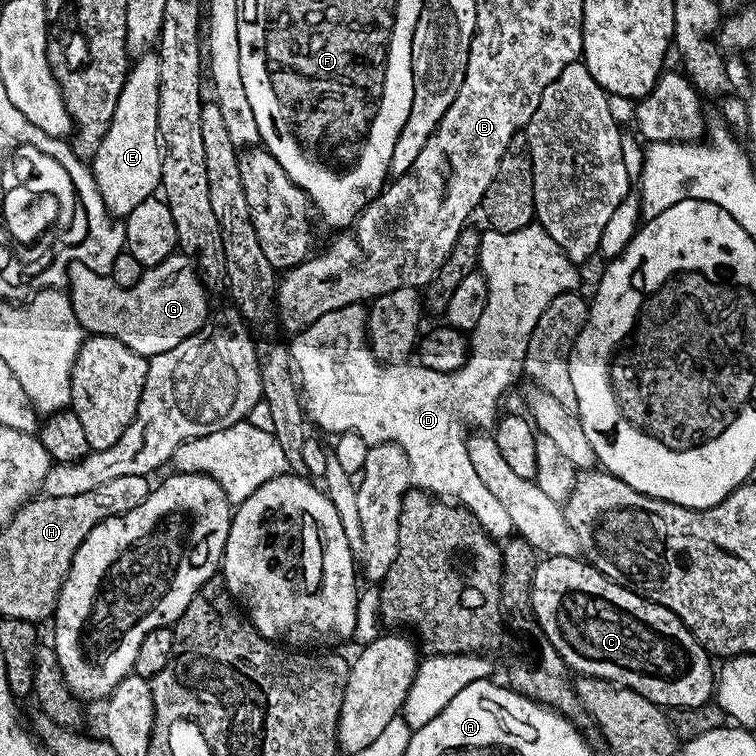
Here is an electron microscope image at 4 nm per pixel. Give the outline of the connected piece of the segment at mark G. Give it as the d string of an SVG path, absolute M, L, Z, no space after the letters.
M173 254L153 268L144 268L140 281L129 288L116 285L111 275L95 273L83 262L67 269L67 280L66 295L85 333L116 338L149 358L174 350L178 342L193 336L209 319L205 281L191 256Z

